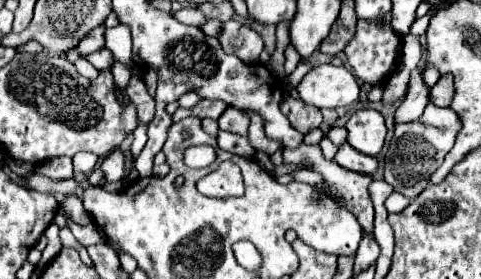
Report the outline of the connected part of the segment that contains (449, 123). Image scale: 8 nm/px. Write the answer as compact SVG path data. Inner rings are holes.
M433 104L425 108L421 118L407 124L397 124L391 146L387 150L385 180L407 198L419 196L429 186L431 174L443 164L445 154L453 148L459 130L461 120L457 120L457 114L451 108L437 108Z

